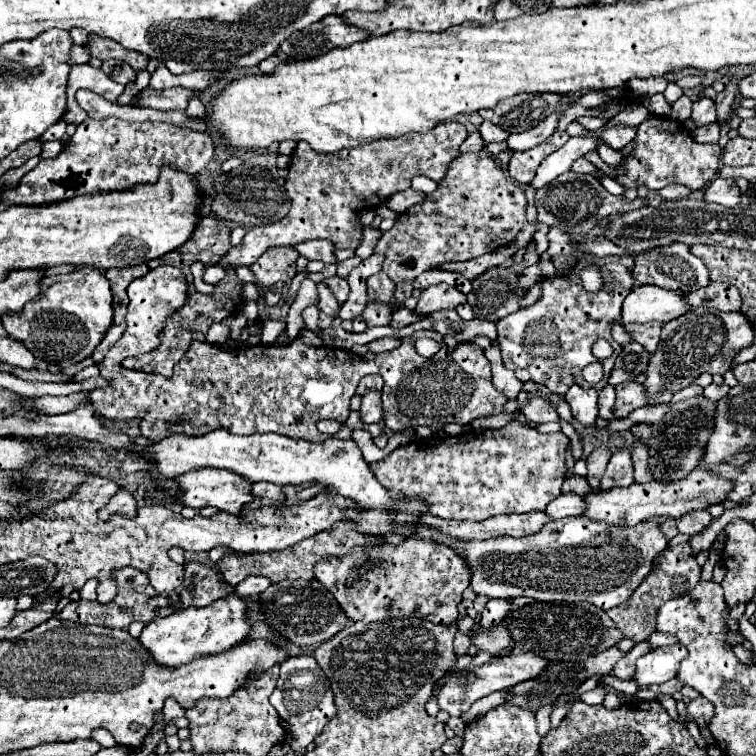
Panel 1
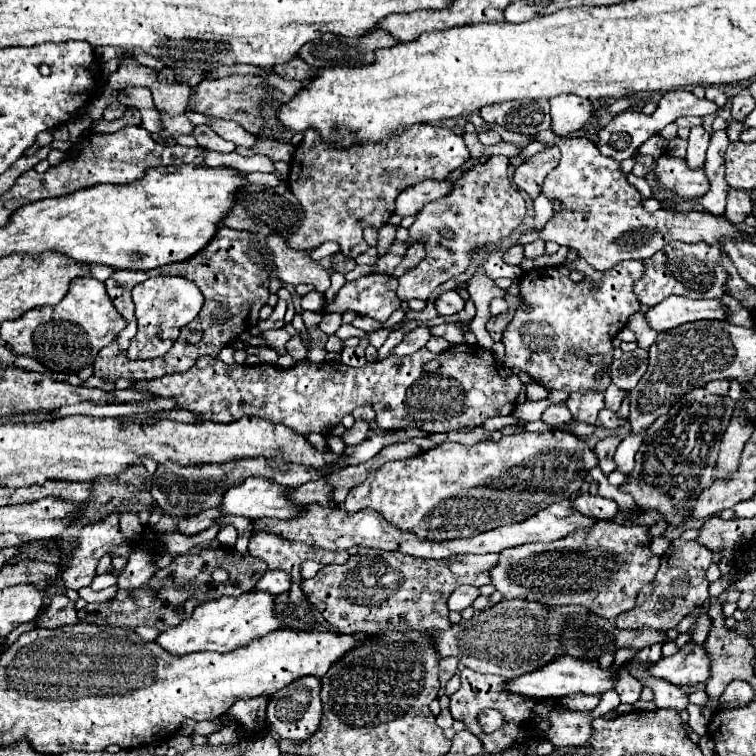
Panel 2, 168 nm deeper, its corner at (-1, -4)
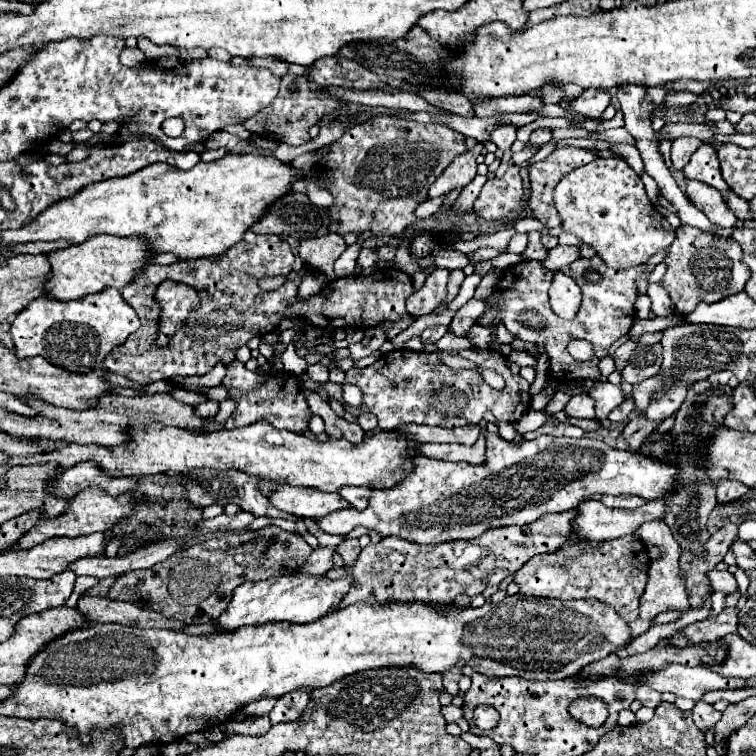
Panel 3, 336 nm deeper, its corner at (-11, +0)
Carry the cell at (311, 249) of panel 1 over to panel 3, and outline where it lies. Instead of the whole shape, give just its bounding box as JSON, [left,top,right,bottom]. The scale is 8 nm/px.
[356,246,376,268]

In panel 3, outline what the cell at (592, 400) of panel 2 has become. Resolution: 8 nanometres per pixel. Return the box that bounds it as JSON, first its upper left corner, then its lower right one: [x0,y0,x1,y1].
[590,380,624,420]

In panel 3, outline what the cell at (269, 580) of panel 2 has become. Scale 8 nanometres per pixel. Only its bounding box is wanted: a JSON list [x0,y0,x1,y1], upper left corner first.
[298,548,334,576]

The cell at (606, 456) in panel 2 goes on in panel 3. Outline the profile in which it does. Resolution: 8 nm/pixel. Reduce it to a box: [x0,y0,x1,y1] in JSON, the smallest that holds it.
[622,416,658,452]

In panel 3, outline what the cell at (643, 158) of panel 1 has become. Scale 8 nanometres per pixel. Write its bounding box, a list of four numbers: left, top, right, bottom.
[686,178,736,228]

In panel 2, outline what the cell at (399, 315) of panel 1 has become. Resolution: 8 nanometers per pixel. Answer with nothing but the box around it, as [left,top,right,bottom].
[430,324,466,344]

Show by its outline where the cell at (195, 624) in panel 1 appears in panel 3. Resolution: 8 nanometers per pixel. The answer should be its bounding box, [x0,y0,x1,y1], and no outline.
[214,574,352,632]

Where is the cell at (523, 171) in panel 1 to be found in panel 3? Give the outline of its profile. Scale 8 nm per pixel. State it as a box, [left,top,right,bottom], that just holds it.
[528,148,596,228]

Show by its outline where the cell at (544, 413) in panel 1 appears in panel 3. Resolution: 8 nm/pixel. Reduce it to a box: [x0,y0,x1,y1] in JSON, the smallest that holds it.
[564,394,594,418]

